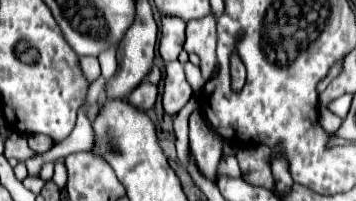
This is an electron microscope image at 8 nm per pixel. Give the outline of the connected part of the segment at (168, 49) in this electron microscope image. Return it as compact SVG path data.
M162 17L162 39L158 51L164 61L178 59L184 43L184 27L186 23L178 17Z

